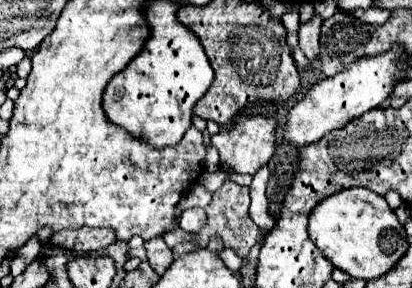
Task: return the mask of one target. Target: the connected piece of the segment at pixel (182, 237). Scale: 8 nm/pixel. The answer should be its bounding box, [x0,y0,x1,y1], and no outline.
[164,227,186,249]

